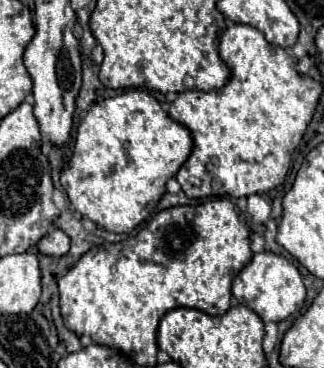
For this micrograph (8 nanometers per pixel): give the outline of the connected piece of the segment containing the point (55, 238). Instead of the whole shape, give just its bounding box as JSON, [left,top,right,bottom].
[38,229,70,257]

